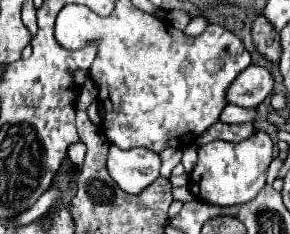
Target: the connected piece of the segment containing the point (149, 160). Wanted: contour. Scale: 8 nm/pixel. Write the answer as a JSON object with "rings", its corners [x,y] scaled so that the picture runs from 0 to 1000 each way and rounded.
{"rings":[[[379,624],[372,735],[441,829],[483,829],[517,795],[552,752],[552,701],[552,667],[524,641],[414,641],[407,624]]]}

